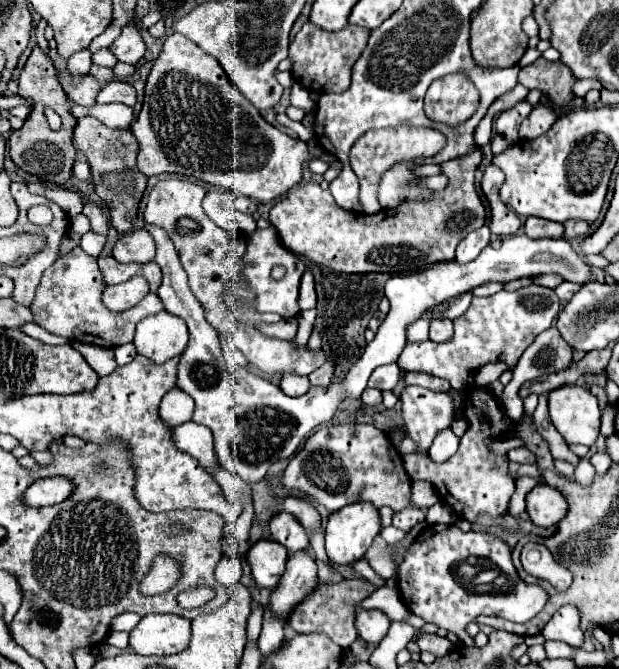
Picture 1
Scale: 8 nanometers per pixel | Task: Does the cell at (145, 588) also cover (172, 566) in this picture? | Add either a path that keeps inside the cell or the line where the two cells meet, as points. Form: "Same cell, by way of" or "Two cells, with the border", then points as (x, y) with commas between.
Same cell, by way of (156, 575)

